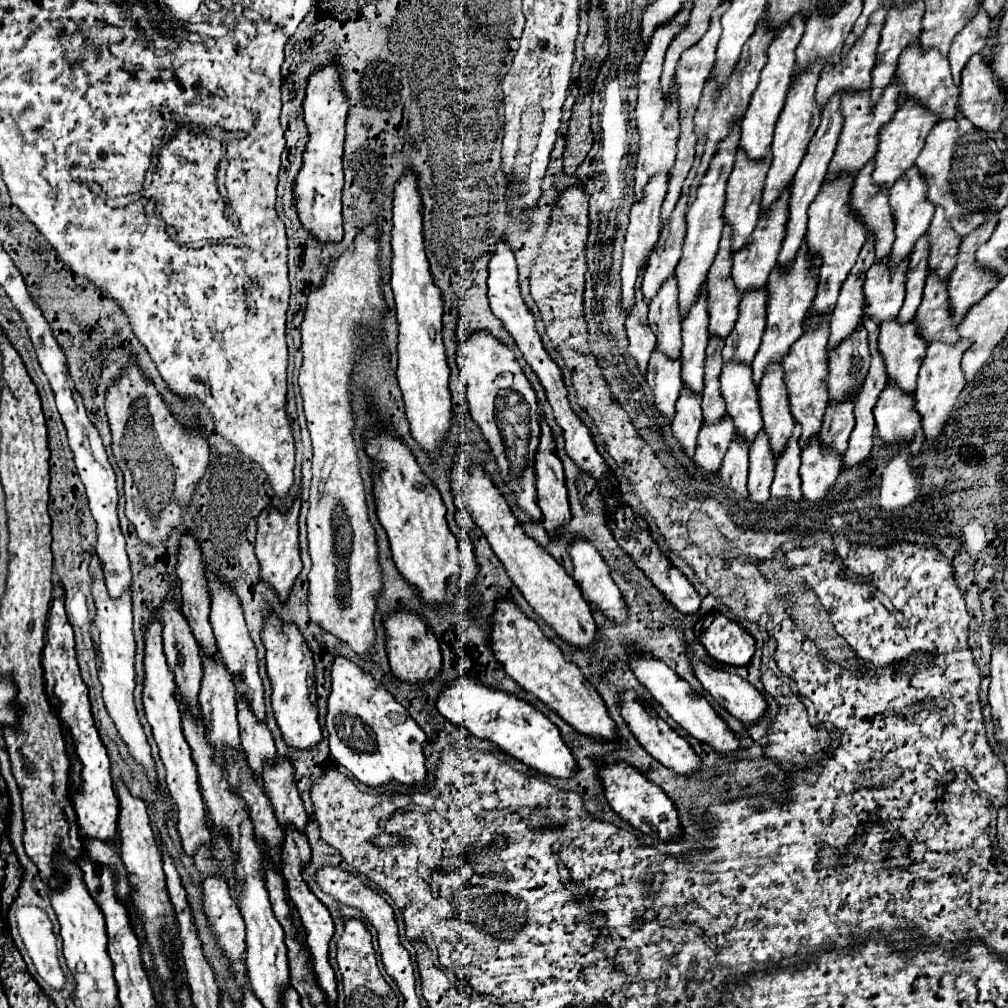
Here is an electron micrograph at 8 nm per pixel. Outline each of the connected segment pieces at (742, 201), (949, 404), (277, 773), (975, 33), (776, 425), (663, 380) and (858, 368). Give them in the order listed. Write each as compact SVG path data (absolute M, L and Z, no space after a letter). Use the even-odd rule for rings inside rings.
M737 152L735 156L735 166L727 180L727 198L725 198L725 208L723 208L723 222L731 226L731 252L733 254L739 252L747 244L759 220L759 192L763 190L763 180L765 180L769 162L771 162L771 156L767 156L767 164L751 164L751 160L743 156L743 152Z
M959 340L953 346L929 344L927 356L923 358L923 364L919 370L919 380L917 380L917 390L915 390L915 410L921 416L921 428L923 428L929 444L937 444L939 438L943 436L943 428L947 424L947 418L955 406L959 392L965 386L963 372L961 372L961 356L967 346L969 346L967 340Z
M277 760L275 768L265 768L263 788L275 810L275 818L281 828L297 828L305 834L309 816L293 782L293 766L287 760Z
M979 8L977 14L969 20L969 24L953 38L949 50L949 62L955 84L959 84L959 76L967 60L985 48L989 32L991 32L991 18L983 8Z
M783 366L771 368L759 384L759 406L765 422L765 434L775 458L781 456L785 444L795 428L791 410L787 408L787 396L783 396Z
M653 352L647 370L647 384L651 386L657 412L673 420L675 402L683 388L683 382L679 380L679 360L665 360L663 356Z
M867 330L853 332L851 338L843 340L835 352L831 352L827 366L827 392L829 404L841 404L855 400L871 364L871 348L867 340Z

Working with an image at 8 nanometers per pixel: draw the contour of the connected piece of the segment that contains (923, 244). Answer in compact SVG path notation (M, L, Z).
M919 240L915 244L915 252L909 258L909 266L905 272L905 302L899 310L899 324L909 324L913 320L915 308L919 306L923 284L927 278L927 240Z

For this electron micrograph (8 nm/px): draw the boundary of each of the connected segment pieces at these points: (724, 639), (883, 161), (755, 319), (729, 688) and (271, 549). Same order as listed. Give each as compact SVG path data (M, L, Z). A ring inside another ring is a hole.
M709 614L695 624L695 636L707 654L729 666L747 666L755 654L755 640L721 614Z
M903 104L893 114L893 118L879 130L879 144L877 144L877 152L873 156L875 168L873 168L871 178L877 188L889 190L891 184L895 184L895 180L899 176L903 176L903 172L907 172L915 164L933 124L937 124L937 120L931 120L931 116L927 116L927 112L919 110L919 106L915 106L915 104Z
M751 292L751 296L743 296L739 304L737 324L725 338L723 364L733 360L749 364L755 352L759 350L763 328L765 328L763 292Z
M693 662L693 670L705 692L737 720L755 724L765 716L767 702L747 680L715 670L703 662Z
M299 500L293 502L291 510L281 514L275 508L263 510L263 514L257 518L257 544L255 554L261 566L261 580L267 582L269 588L273 588L281 602L287 602L291 588L295 584L295 578L301 572L301 558L299 558L299 540L297 540L297 518L299 518Z

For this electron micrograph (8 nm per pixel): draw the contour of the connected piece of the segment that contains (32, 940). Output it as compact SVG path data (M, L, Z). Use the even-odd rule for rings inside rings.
M23 906L17 910L19 934L23 944L39 972L39 976L55 990L63 990L67 978L59 966L57 944L53 934L53 924L49 916L35 906Z

